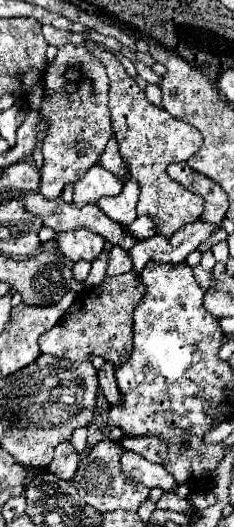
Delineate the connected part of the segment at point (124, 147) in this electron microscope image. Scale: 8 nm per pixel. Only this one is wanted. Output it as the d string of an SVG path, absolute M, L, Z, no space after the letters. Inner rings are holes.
M85 40L85 48L97 56L97 60L105 66L107 76L109 76L109 112L111 112L111 124L113 124L113 132L115 138L119 142L119 152L121 158L129 164L129 176L137 180L141 196L139 196L139 204L137 204L137 216L149 216L153 218L153 222L157 224L157 234L171 238L181 226L185 226L187 222L195 222L201 214L203 214L203 198L199 194L193 194L189 190L183 190L183 186L179 182L175 182L169 174L167 174L167 166L173 162L183 162L189 156L193 156L199 148L201 148L201 134L187 122L181 122L177 118L173 118L167 110L153 106L147 98L145 92L139 90L139 86L135 84L135 80L125 72L125 68L121 66L119 58L107 50L101 50L95 42Z

